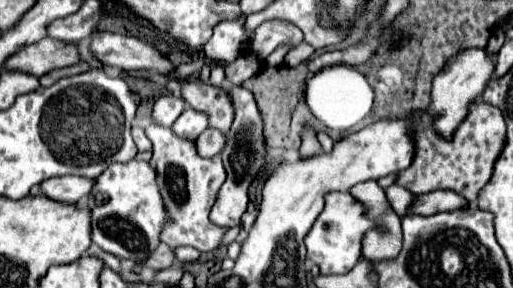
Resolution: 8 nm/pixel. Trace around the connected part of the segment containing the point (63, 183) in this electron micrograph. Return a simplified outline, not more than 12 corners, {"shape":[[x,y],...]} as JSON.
{"shape":[[51,177],[41,183],[55,201],[81,203],[95,187],[89,177]]}

